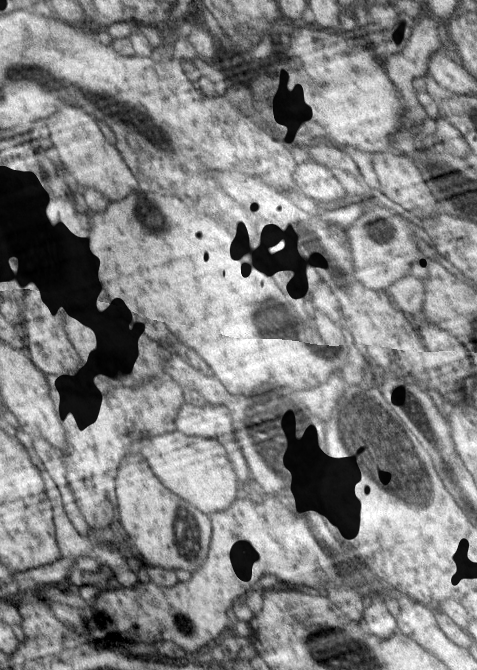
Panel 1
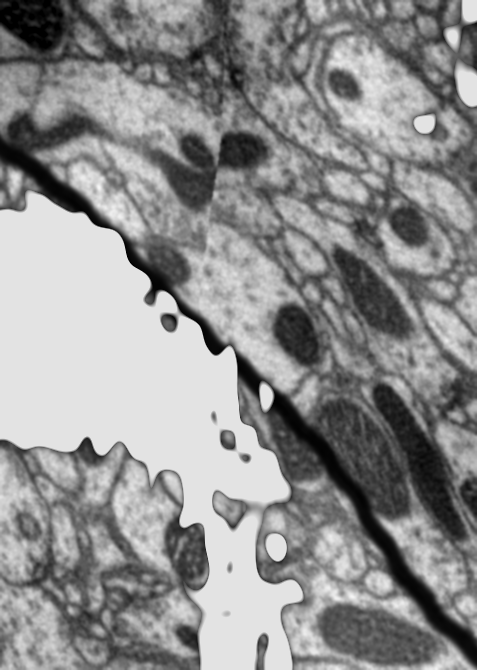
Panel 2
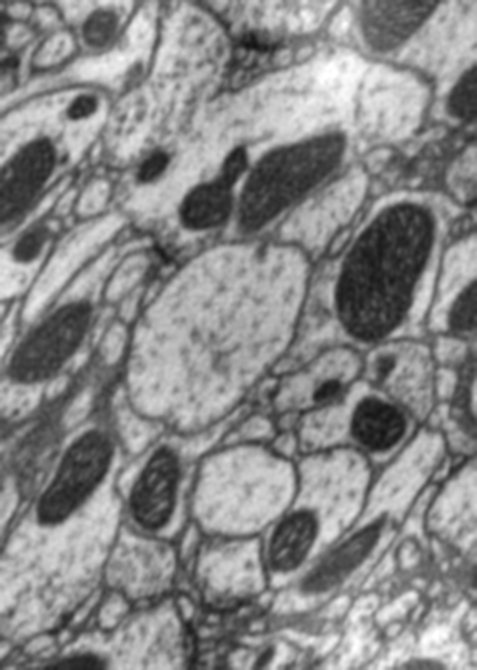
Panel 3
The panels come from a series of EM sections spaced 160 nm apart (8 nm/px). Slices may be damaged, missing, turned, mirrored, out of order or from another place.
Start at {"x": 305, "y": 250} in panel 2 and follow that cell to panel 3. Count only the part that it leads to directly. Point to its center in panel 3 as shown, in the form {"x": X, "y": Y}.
{"x": 134, "y": 268}

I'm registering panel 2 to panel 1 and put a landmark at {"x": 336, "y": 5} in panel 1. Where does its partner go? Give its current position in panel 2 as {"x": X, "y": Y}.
{"x": 348, "y": 0}

